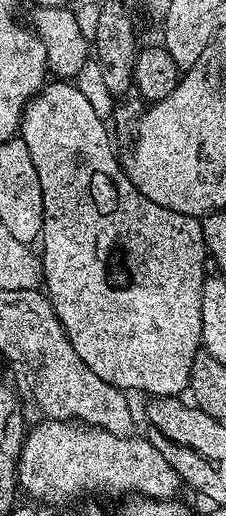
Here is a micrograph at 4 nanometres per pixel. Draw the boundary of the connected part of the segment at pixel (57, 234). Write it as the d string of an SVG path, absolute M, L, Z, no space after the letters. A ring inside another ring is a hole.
M57 79L46 84L38 95L27 103L26 109L23 110L22 121L20 123L19 137L25 141L25 145L32 154L33 165L36 166L37 177L41 183L41 193L43 195L44 223L41 234L41 279L45 284L46 294L51 300L53 309L73 345L77 349L77 357L97 373L109 385L118 387L124 393L131 391L144 391L147 397L162 397L164 395L182 396L191 385L191 370L193 369L193 357L201 349L201 288L205 272L203 266L209 263L209 252L207 243L203 237L203 224L194 215L185 213L173 213L173 209L165 209L156 202L145 197L144 194L136 188L135 185L127 178L125 170L113 151L106 120L98 117L90 102L77 88L76 84L71 81ZM87 283L99 283L99 291L103 291L103 297L109 303L109 309L117 313L119 317L93 317L87 319Z

